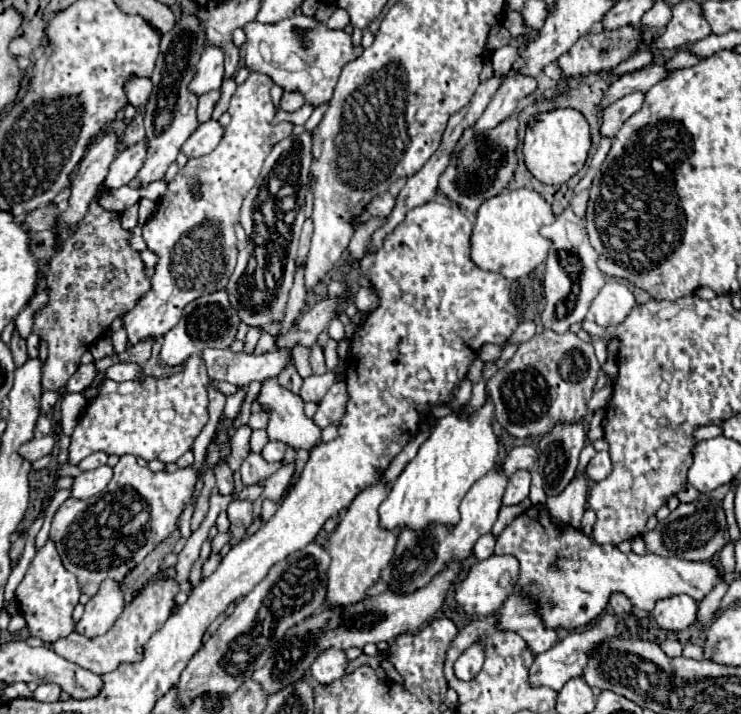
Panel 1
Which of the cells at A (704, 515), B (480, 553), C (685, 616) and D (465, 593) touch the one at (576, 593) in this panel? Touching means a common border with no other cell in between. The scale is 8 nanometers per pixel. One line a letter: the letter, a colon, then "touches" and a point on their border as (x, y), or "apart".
A: touches (679, 557)
B: touches (495, 544)
C: touches (675, 595)
D: touches (518, 563)

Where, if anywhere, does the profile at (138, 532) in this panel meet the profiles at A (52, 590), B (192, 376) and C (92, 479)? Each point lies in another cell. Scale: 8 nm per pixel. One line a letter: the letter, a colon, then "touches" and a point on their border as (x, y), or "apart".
A: touches (64, 565)
B: touches (130, 455)
C: touches (97, 493)

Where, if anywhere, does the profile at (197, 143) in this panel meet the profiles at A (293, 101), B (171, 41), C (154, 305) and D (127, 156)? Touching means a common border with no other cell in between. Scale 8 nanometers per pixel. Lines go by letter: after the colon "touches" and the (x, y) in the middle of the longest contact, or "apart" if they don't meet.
A: apart
B: touches (189, 137)
C: touches (213, 149)
D: apart

